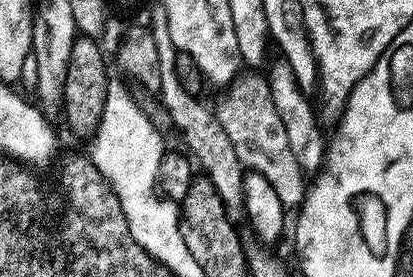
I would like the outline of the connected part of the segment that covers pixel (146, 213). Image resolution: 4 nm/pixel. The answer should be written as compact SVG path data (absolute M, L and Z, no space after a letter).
M115 77L107 81L107 100L93 146L89 158L117 193L135 240L151 252L155 239L181 237L179 208L172 200L162 198L155 185L157 165L165 150L163 139L150 117L131 100L126 85Z

